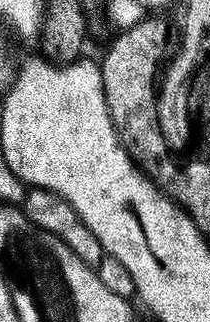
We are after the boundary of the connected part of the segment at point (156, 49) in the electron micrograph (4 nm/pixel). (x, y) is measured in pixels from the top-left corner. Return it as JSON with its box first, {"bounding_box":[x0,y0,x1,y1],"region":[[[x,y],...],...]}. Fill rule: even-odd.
{"bounding_box":[98,17,174,187],"region":[[[145,17],[133,27],[121,30],[117,35],[120,36],[113,41],[112,48],[104,55],[104,60],[99,60],[98,63],[108,113],[112,118],[116,135],[128,150],[133,164],[147,176],[150,173],[154,173],[154,176],[158,175],[151,179],[157,187],[168,185],[174,171],[168,161],[158,161],[162,153],[162,141],[158,133],[150,127],[154,115],[150,77],[154,73],[154,67],[166,65],[170,53],[170,45],[166,43],[166,35],[164,35],[162,17],[152,17],[152,19]],[[142,107],[148,107],[148,111],[142,111]],[[148,151],[152,151],[154,159],[148,159]]]}

